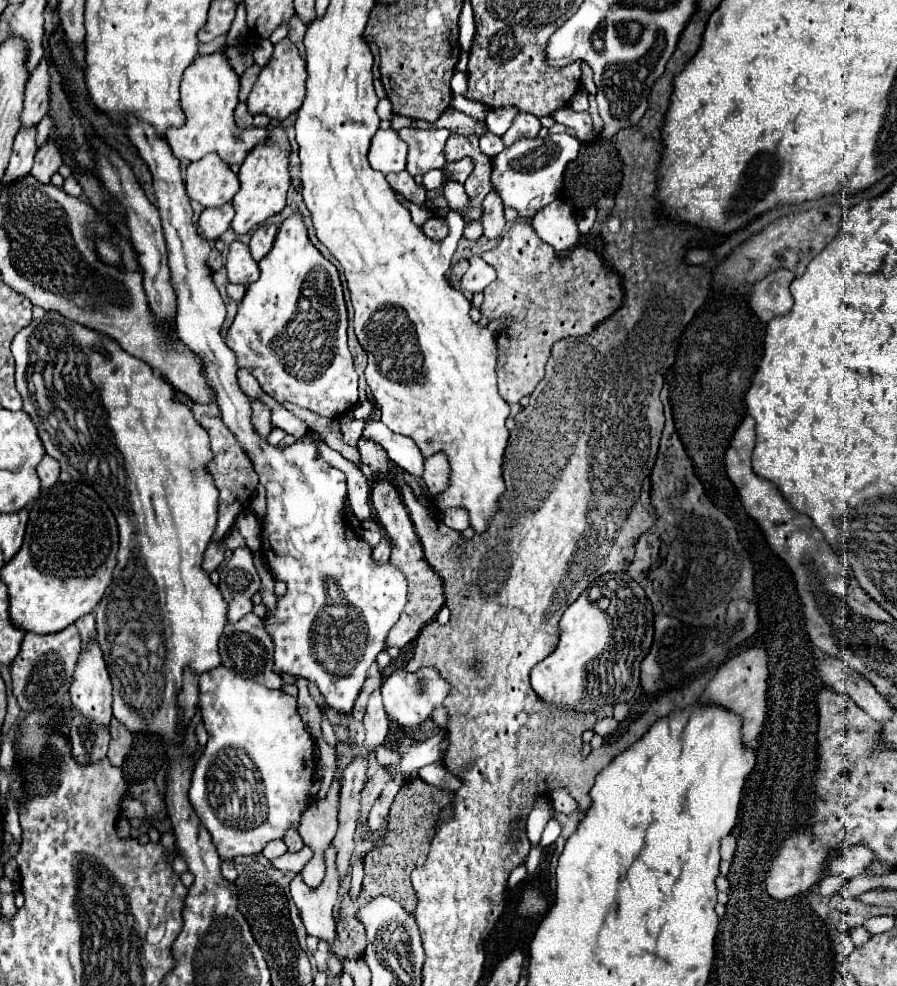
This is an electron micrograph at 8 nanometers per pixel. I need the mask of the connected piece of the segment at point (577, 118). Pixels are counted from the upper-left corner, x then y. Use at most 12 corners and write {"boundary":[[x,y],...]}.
{"boundary":[[571,107],[555,111],[555,121],[577,131],[579,141],[591,139],[591,115]]}

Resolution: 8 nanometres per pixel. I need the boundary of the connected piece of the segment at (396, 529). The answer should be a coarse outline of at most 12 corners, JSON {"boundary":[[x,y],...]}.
{"boundary":[[373,483],[409,601],[387,643],[405,647],[443,607],[443,581],[423,557],[399,491]]}

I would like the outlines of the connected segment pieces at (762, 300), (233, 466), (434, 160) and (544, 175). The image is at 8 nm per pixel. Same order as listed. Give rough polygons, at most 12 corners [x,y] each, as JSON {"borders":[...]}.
{"borders":[[[779,269],[753,285],[751,309],[761,323],[787,315],[795,277]],[[177,391],[209,433],[207,471],[219,489],[213,541],[251,505],[257,473],[215,403]],[[407,127],[411,177],[443,167],[449,129]],[[569,133],[517,139],[493,187],[523,219],[557,199],[579,153]]]}

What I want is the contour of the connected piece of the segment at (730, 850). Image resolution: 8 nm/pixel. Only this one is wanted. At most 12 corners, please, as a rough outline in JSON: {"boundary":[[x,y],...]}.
{"boundary":[[735,837],[721,839],[719,871],[727,875],[735,853]]}

